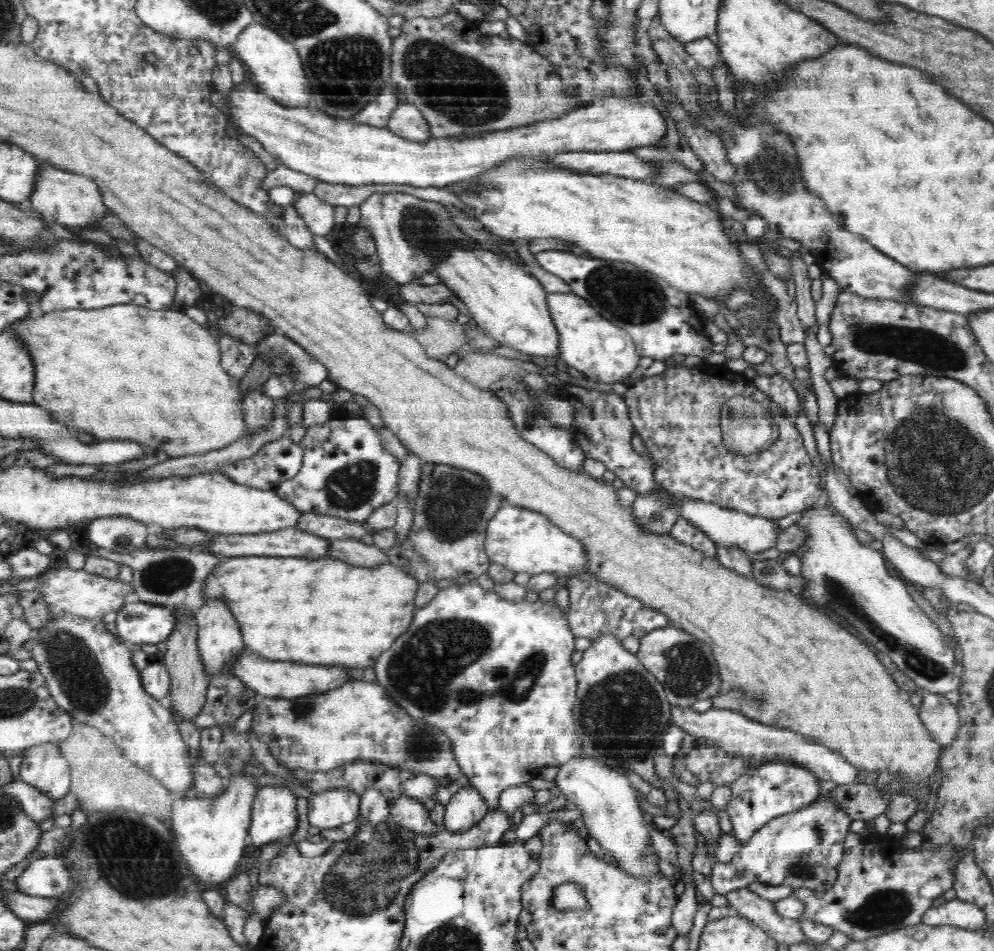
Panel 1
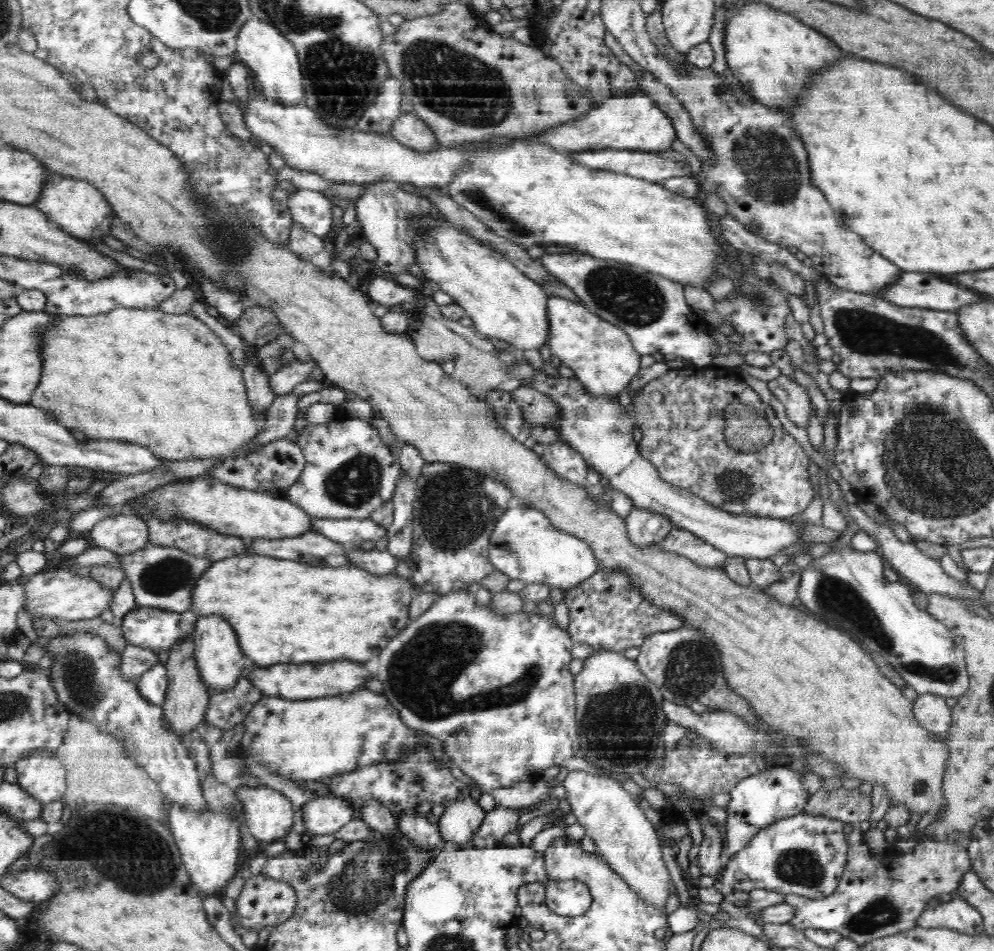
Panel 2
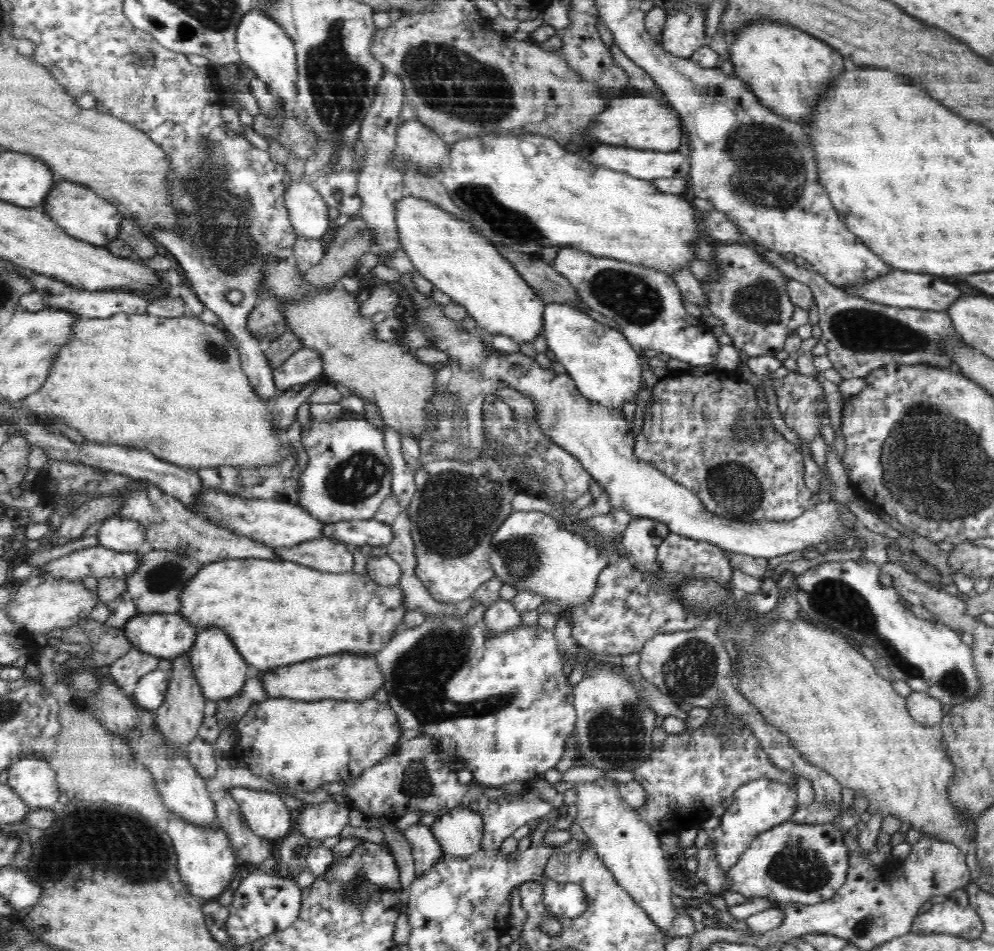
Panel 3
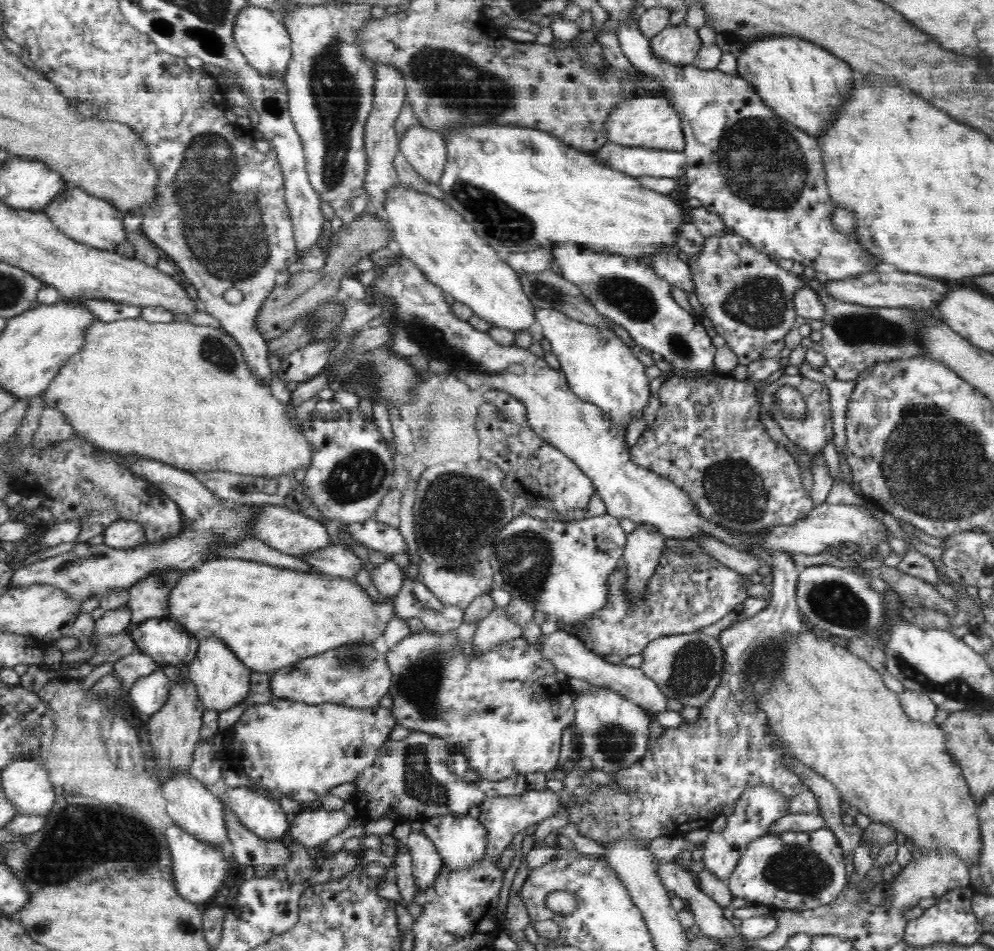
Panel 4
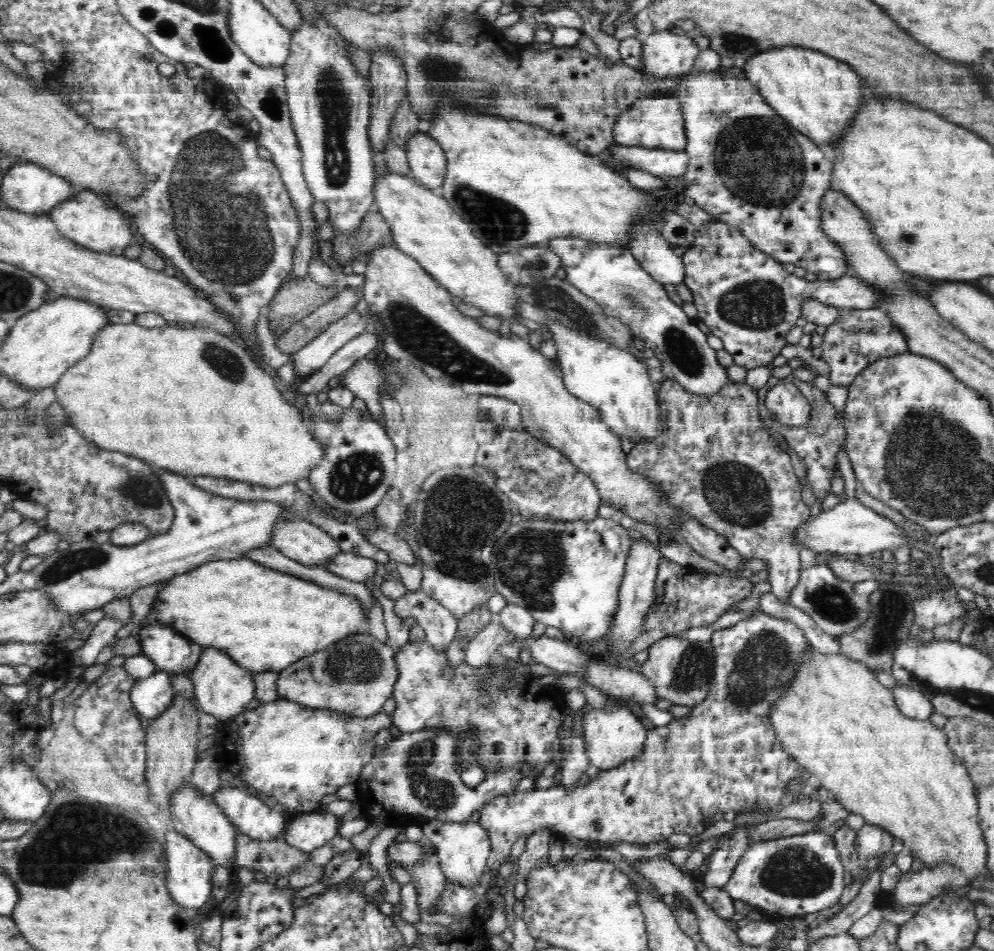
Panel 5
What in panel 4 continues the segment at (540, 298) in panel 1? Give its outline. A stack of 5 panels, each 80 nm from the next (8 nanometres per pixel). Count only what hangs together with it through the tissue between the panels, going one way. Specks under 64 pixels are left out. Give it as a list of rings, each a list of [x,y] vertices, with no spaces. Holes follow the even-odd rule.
[[[399,184],[387,192],[387,203],[384,204],[389,228],[394,232],[394,240],[400,244],[404,257],[408,257],[416,267],[426,275],[429,281],[440,287],[445,294],[452,295],[456,301],[464,303],[478,314],[478,317],[498,326],[507,328],[514,334],[526,330],[534,324],[535,305],[523,291],[520,277],[508,266],[505,259],[485,240],[482,240],[471,224],[457,214],[447,203],[426,193],[420,193],[410,187]]]

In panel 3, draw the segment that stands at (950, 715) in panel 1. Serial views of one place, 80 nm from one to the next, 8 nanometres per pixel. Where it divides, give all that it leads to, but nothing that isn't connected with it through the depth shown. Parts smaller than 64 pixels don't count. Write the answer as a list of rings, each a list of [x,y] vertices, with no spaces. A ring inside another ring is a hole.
[[[912,691],[907,697],[907,711],[911,717],[925,727],[940,727],[944,716],[942,714],[942,701],[925,692]]]

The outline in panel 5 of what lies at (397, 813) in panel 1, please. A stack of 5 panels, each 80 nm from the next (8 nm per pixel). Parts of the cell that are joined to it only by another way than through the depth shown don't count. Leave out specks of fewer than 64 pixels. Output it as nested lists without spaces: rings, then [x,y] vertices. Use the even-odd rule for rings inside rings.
[[[430,854],[416,862],[411,873],[411,882],[416,887],[418,908],[422,912],[431,913],[433,904],[445,886],[445,874],[439,865],[439,858]]]

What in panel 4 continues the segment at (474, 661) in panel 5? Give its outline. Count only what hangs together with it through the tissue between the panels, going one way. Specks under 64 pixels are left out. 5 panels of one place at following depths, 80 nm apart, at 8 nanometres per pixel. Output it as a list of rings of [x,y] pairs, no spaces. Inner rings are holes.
[[[496,607],[482,622],[478,624],[473,639],[475,640],[475,656],[488,652],[493,645],[502,644],[504,640],[512,640],[522,634],[522,627],[512,623],[506,615],[506,608]]]

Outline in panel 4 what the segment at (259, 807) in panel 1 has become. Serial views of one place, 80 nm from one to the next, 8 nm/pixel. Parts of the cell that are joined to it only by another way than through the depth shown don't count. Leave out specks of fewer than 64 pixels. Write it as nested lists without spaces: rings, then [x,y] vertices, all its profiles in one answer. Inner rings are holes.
[[[249,787],[229,788],[219,799],[227,804],[231,812],[239,817],[240,823],[265,841],[284,840],[288,820],[278,802],[268,800]]]

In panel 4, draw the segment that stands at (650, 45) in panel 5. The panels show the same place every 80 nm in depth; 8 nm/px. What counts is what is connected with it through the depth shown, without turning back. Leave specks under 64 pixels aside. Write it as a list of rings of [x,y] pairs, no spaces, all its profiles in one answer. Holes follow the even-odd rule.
[[[666,26],[650,38],[652,52],[655,56],[664,58],[670,65],[692,65],[696,59],[696,54],[703,47],[702,41],[696,36],[694,27],[688,26]]]

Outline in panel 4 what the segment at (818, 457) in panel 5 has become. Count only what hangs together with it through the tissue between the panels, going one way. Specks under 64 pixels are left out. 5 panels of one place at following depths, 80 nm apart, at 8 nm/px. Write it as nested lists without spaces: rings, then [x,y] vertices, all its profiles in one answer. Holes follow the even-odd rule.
[[[783,375],[778,380],[764,386],[762,390],[759,402],[761,402],[762,408],[770,414],[770,418],[776,421],[776,424],[780,426],[784,434],[793,442],[800,450],[803,450],[808,454],[808,458],[811,458],[810,466],[814,468],[816,464],[816,458],[821,456],[826,448],[826,444],[832,440],[834,436],[833,418],[831,413],[831,406],[829,403],[829,390],[827,385],[820,382],[814,382],[808,380],[801,375]],[[784,385],[790,385],[796,390],[800,391],[800,395],[804,397],[805,409],[802,412],[801,420],[796,420],[795,417],[786,417],[781,413],[777,402],[775,402],[775,392]]]

